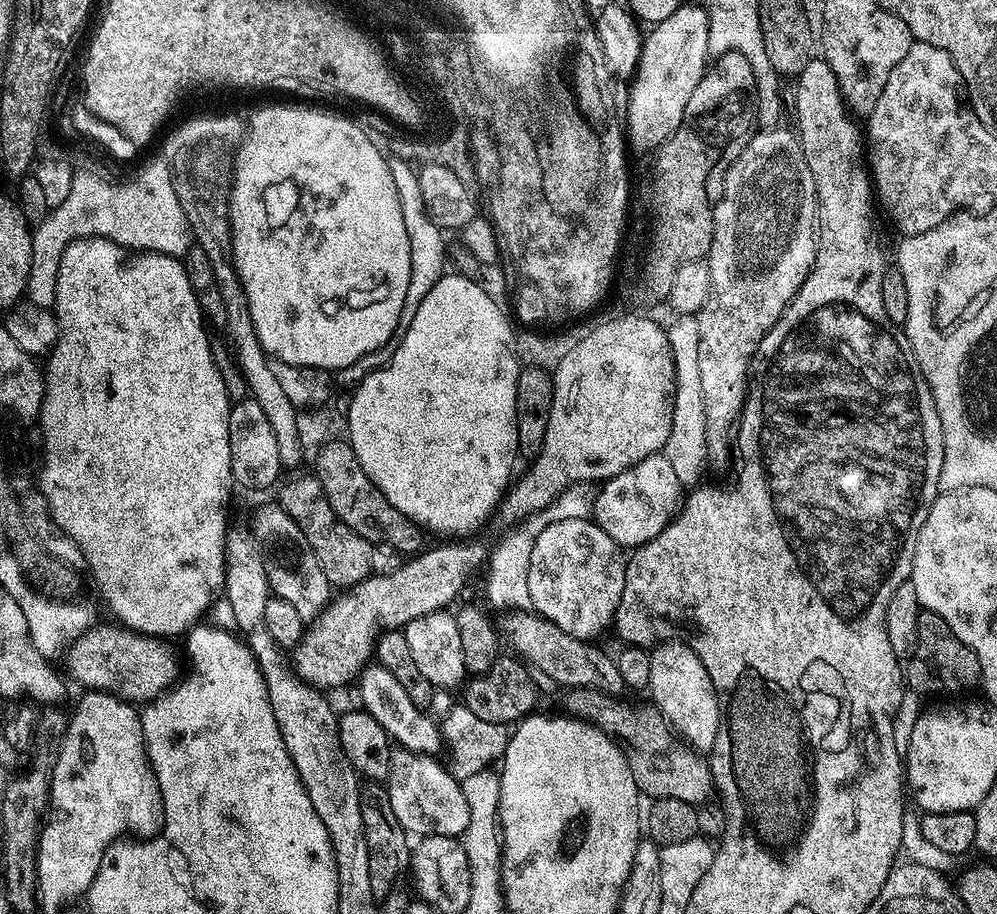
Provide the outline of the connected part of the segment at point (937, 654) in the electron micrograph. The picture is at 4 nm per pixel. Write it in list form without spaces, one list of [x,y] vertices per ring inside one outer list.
[[[921,611],[918,618],[918,646],[906,662],[906,684],[913,692],[960,692],[981,683],[978,658],[938,618],[938,614]]]

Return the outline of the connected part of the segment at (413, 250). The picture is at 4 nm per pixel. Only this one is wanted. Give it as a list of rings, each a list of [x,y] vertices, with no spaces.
[[[392,156],[389,159],[390,178],[394,178],[394,186],[398,190],[398,198],[402,206],[402,218],[406,222],[406,238],[410,238],[410,287],[406,290],[406,302],[402,302],[402,318],[398,318],[396,336],[401,337],[410,330],[410,322],[414,322],[414,314],[418,314],[418,306],[436,283],[446,274],[444,268],[445,236],[428,216],[426,206],[422,202],[422,186],[418,186],[418,172],[409,161]]]

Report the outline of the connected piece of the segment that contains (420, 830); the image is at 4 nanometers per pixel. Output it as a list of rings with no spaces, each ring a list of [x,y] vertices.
[[[393,747],[390,758],[390,774],[386,781],[390,807],[398,822],[402,822],[404,831],[416,838],[426,836],[455,836],[463,837],[466,822],[470,822],[470,806],[466,806],[466,794],[462,794],[460,781],[451,775],[443,763],[436,761],[437,757],[422,751],[413,751],[408,747]]]

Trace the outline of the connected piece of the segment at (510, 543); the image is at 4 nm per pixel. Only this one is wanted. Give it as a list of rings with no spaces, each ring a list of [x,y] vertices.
[[[574,482],[558,494],[547,506],[527,514],[516,526],[512,527],[498,542],[493,552],[488,556],[486,569],[488,568],[488,580],[486,592],[489,600],[496,606],[502,606],[508,610],[518,610],[529,605],[529,586],[527,575],[530,568],[530,555],[534,550],[534,543],[542,534],[542,530],[556,521],[564,521],[566,518],[582,517],[587,519],[595,509],[595,491],[589,483]]]

